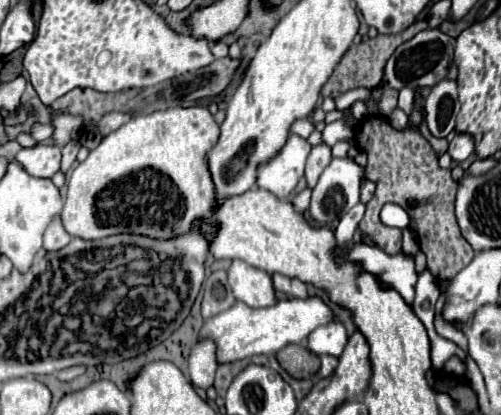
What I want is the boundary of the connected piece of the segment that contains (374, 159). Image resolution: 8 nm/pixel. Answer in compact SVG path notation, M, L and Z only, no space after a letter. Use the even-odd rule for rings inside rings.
M370 119L368 129L356 129L356 143L368 155L368 179L376 183L374 197L366 203L366 215L360 221L360 229L372 237L372 241L386 253L398 253L402 231L396 227L386 227L380 223L380 209L386 203L396 203L410 213L410 229L418 235L420 249L428 257L428 269L436 279L452 279L460 269L464 269L472 257L474 249L462 237L460 227L454 217L454 197L456 181L450 175L450 169L440 169L438 155L430 143L412 131L394 131L390 123L382 119Z

